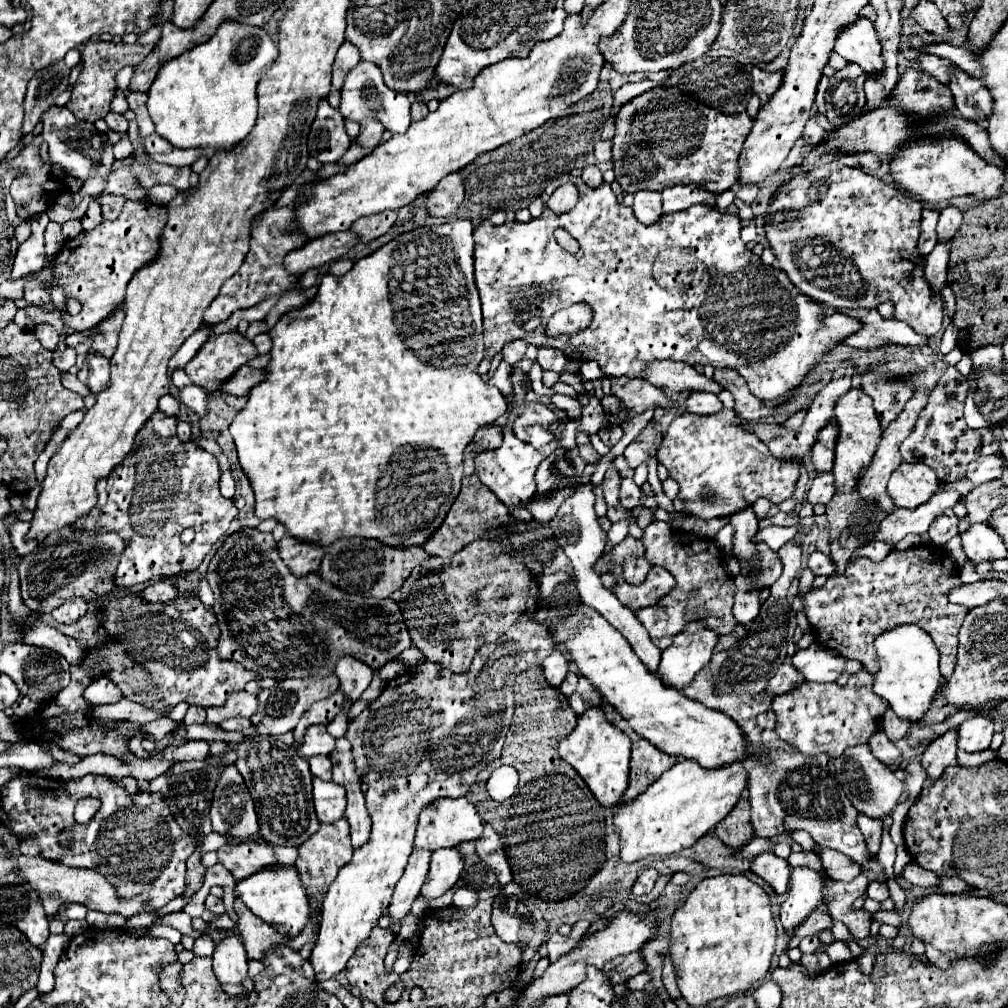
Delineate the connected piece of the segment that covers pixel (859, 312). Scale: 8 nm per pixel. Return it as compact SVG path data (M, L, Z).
M822 303L820 319L830 317L834 313L850 315L862 323L862 327L852 337L844 339L844 343L850 347L874 349L874 347L882 347L888 343L906 345L906 347L908 345L922 347L928 341L926 337L920 337L914 329L910 329L910 325L904 325L904 321L882 319L882 315L876 309L834 309L834 307L828 307Z

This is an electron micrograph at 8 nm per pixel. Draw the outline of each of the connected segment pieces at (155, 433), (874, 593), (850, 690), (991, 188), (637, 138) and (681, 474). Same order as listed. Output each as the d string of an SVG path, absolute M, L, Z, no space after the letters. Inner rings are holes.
M156 411L156 413L144 423L144 427L138 431L138 435L136 435L136 439L134 439L132 451L124 457L124 461L122 461L118 467L114 467L114 471L112 471L106 479L100 479L100 481L98 481L98 485L96 485L98 503L96 503L96 507L84 517L82 529L88 529L88 531L106 529L106 531L114 531L114 533L118 533L120 537L126 539L126 549L124 549L124 553L122 553L122 557L120 557L120 565L118 565L118 571L116 571L116 585L118 585L118 587L132 587L132 585L138 585L138 583L146 583L146 581L150 581L150 579L156 577L156 575L176 575L176 573L192 573L192 571L196 571L196 569L200 567L200 563L204 561L204 557L208 555L208 551L212 549L212 545L228 531L230 521L238 515L238 509L234 507L234 501L232 501L232 499L224 499L224 497L220 495L220 489L218 489L218 483L220 483L220 463L218 463L218 459L216 459L212 453L206 453L202 447L198 447L198 445L192 443L192 441L190 441L190 443L182 443L182 441L176 437L176 423L178 423L176 415L166 415L166 413L162 413L162 411ZM188 527L194 527L194 529L196 529L196 537L194 537L194 541L192 541L190 545L184 545L184 543L180 541L180 533L182 533L184 529L188 529Z
M920 545L914 549L894 549L886 559L874 563L868 557L850 561L842 575L834 575L822 589L812 589L804 599L796 597L792 603L794 611L804 611L816 641L828 649L838 651L848 659L864 663L868 673L878 673L878 659L874 639L898 625L914 623L924 629L940 649L940 671L950 677L956 667L958 631L964 623L968 607L952 605L948 593L960 587L958 567L946 553L936 545Z
M862 669L856 677L850 677L844 687L838 683L804 683L792 693L776 695L772 711L778 717L776 733L800 753L828 753L840 757L846 747L868 743L868 739L880 729L878 721L888 709L888 701L872 691L874 677Z
M948 137L948 141L912 141L890 161L890 173L894 181L910 191L924 203L938 205L952 197L970 195L978 201L988 201L1004 195L1004 171L992 163L986 163L982 157L976 157L964 141Z
M654 87L622 105L616 115L616 135L612 139L616 181L624 195L690 183L712 193L724 193L740 177L738 157L750 129L748 113L724 115L692 101L692 97L684 97L684 93Z
M722 409L712 417L684 413L672 421L658 449L656 459L666 465L670 477L678 481L678 497L684 501L684 511L694 517L728 517L750 507L760 497L778 505L794 493L800 477L800 461L774 457L754 433L736 427L732 423L734 417L736 413L732 409Z

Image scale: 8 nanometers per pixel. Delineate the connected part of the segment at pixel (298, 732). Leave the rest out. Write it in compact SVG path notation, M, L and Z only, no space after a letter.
M336 691L326 701L318 701L316 705L312 705L312 709L308 713L304 713L304 717L300 719L300 723L294 729L294 747L302 745L302 739L304 739L304 733L308 727L328 725L336 717L336 713L342 709L342 703L344 703L344 697L340 697L340 691Z

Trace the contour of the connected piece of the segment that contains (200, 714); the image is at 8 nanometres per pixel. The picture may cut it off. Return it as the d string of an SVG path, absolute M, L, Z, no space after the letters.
M190 707L188 709L188 715L184 719L184 725L192 725L192 723L206 723L206 709L200 709L200 707Z

